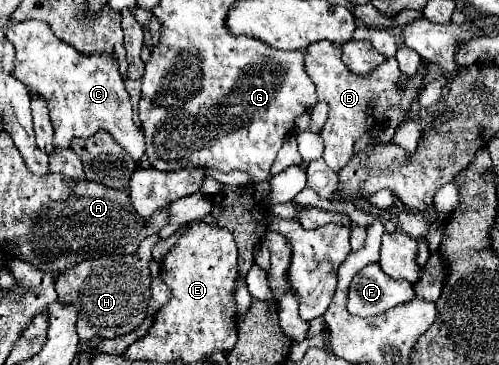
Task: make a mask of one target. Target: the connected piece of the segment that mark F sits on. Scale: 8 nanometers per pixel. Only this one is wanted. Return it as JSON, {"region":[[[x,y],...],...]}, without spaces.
{"region":[[[377,262],[367,264],[349,286],[347,310],[355,316],[377,316],[385,310],[409,302],[413,298],[413,286],[403,280],[387,276]]]}

